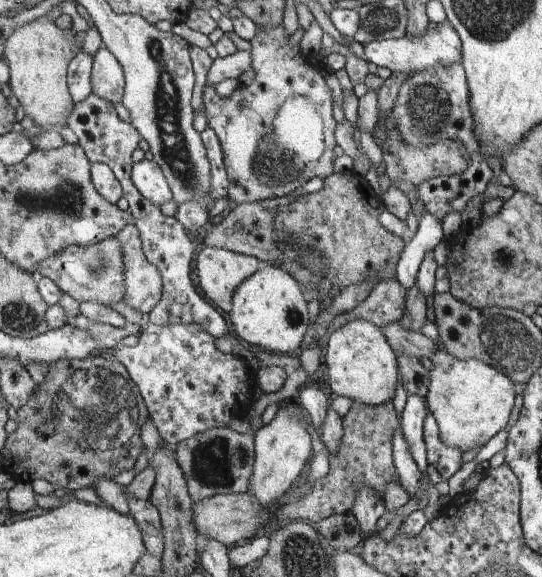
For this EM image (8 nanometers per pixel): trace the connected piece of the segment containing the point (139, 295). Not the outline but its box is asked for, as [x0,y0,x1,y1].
[116,225,165,314]

